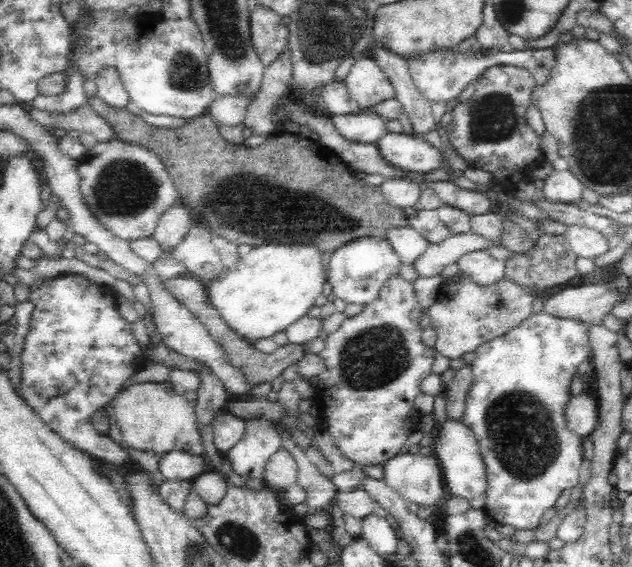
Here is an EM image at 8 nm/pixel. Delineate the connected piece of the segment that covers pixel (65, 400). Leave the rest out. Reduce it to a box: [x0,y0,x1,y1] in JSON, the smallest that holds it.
[20,273,148,471]

